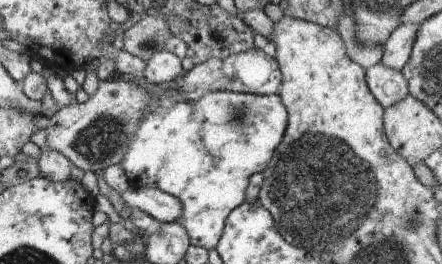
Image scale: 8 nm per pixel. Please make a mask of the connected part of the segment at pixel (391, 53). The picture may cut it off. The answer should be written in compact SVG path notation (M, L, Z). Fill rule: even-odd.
M402 23L399 28L385 42L382 47L382 58L380 63L387 68L392 68L401 71L402 68L409 62L411 56L413 42L417 36L419 25L413 23Z

